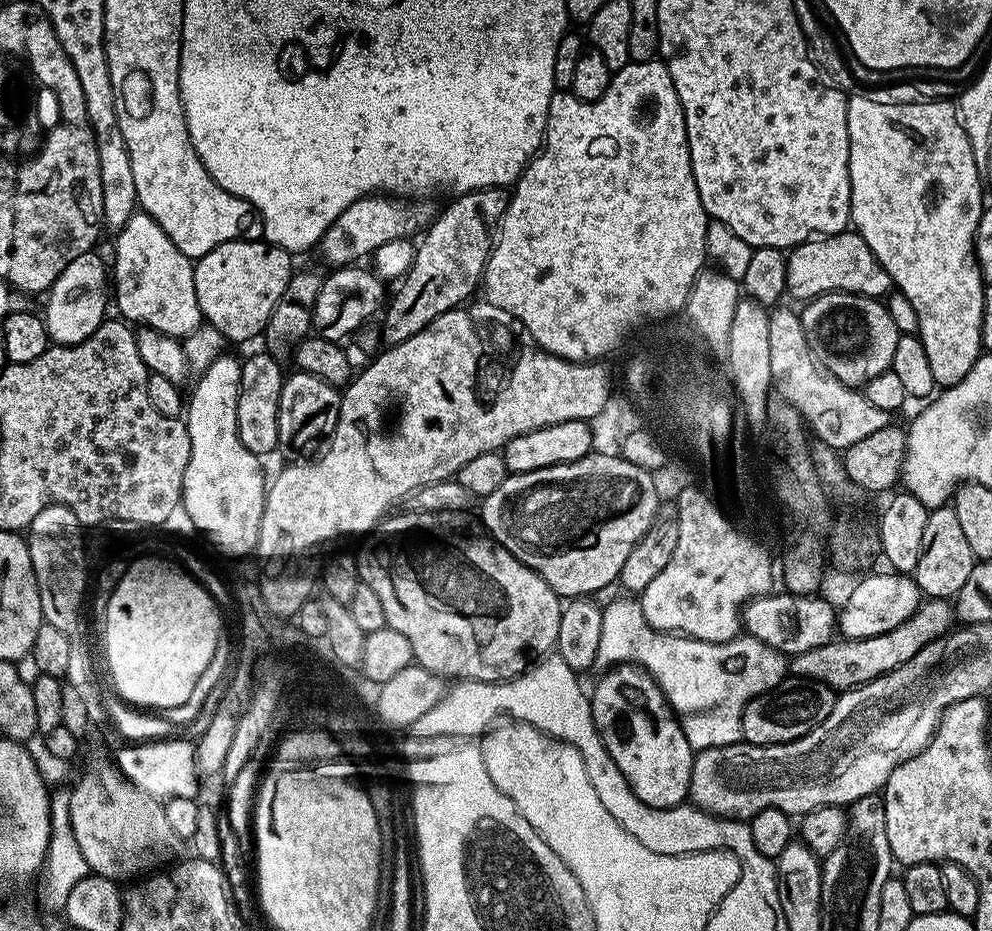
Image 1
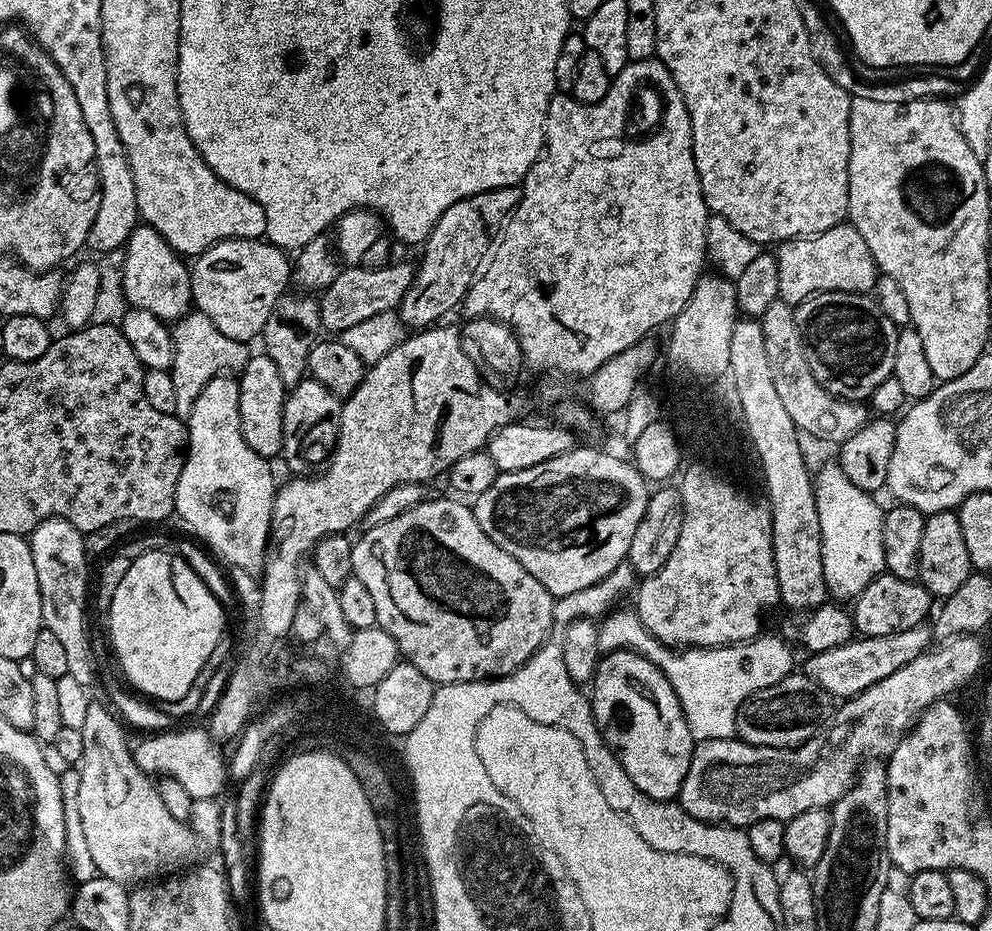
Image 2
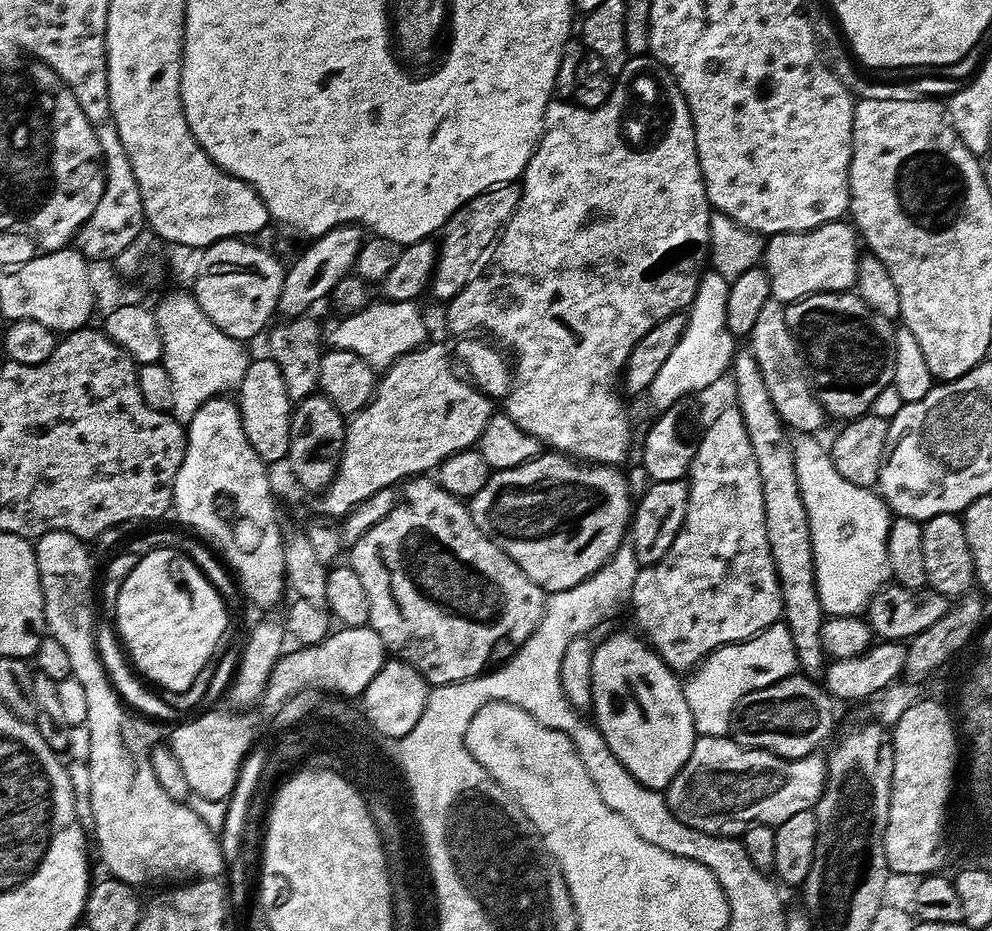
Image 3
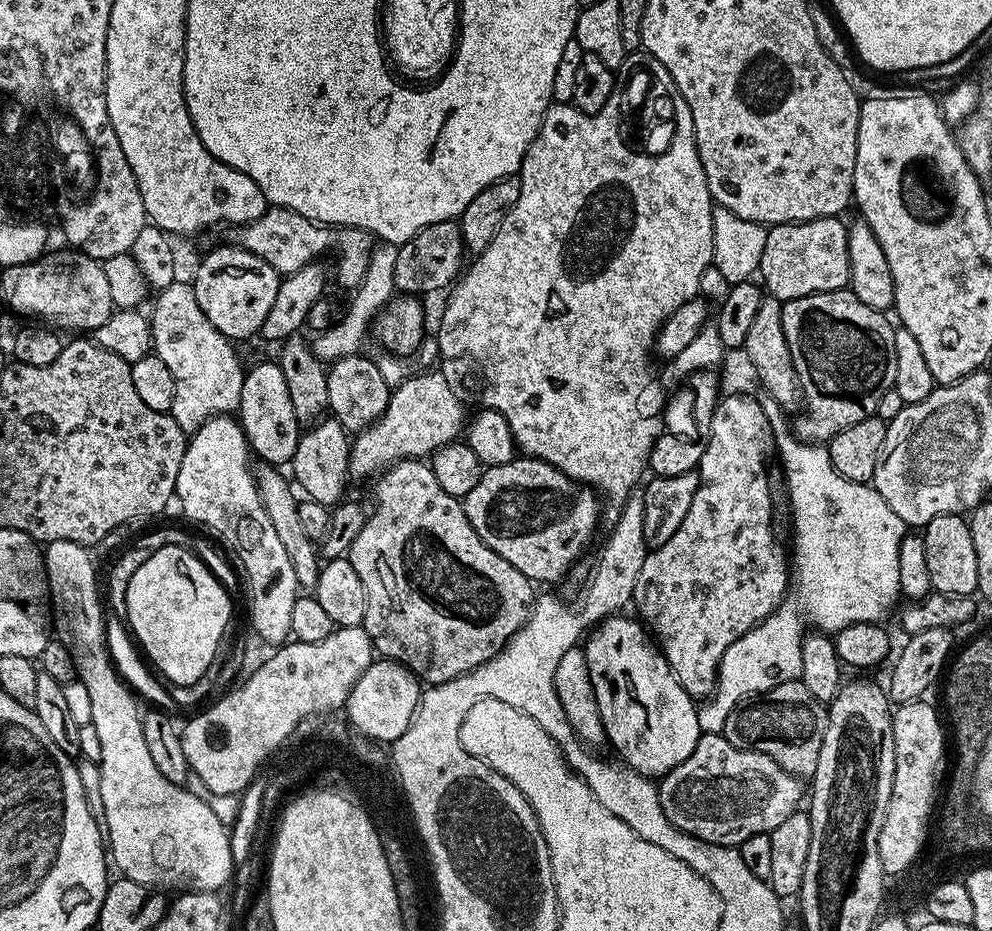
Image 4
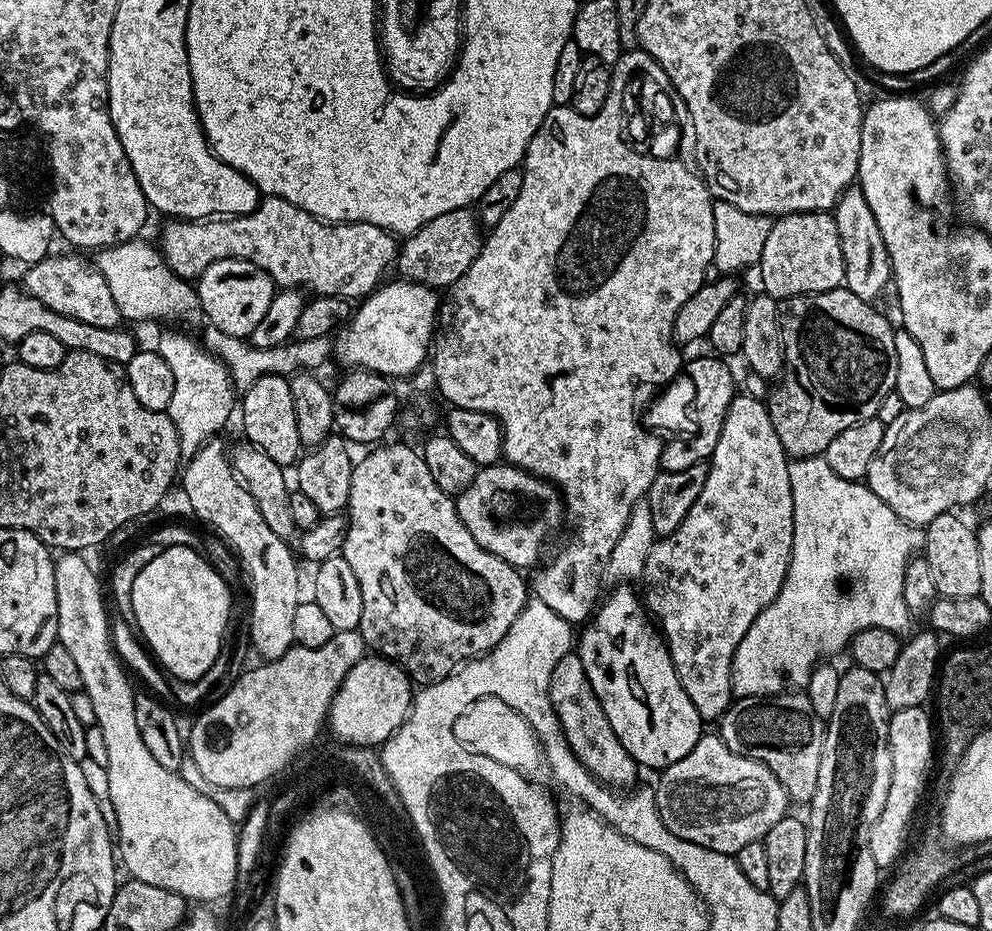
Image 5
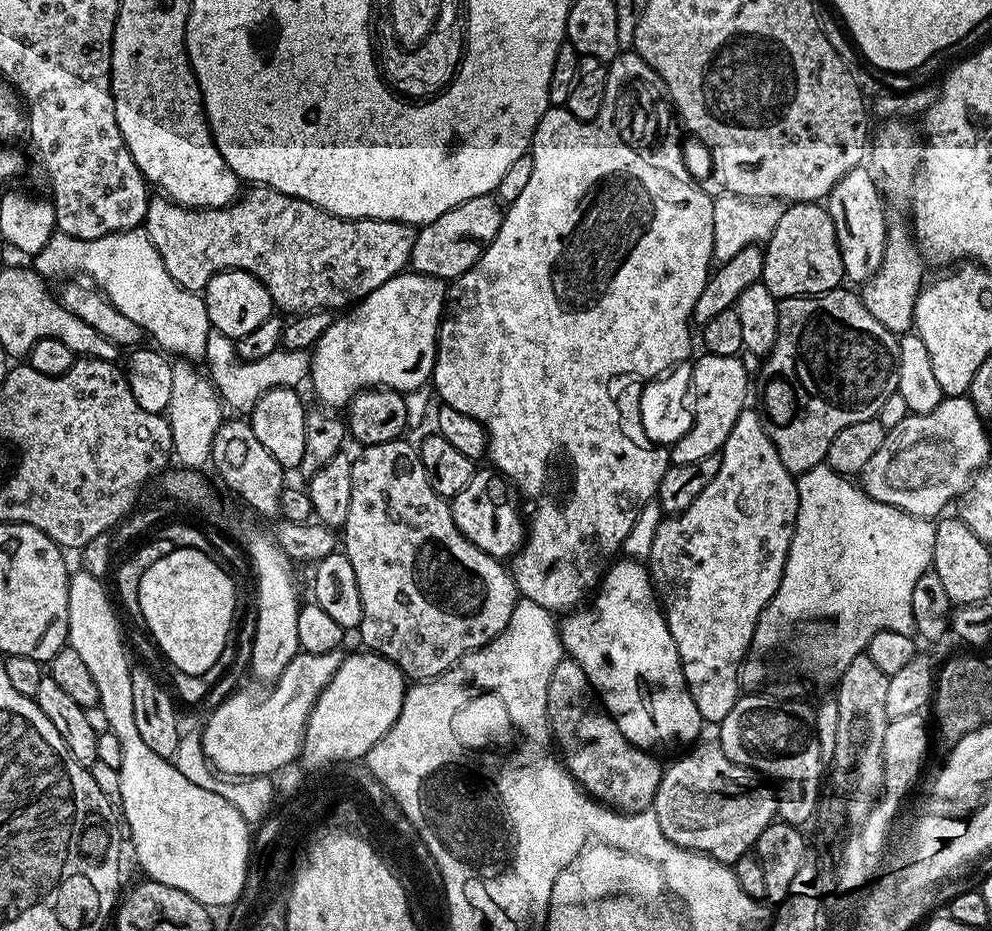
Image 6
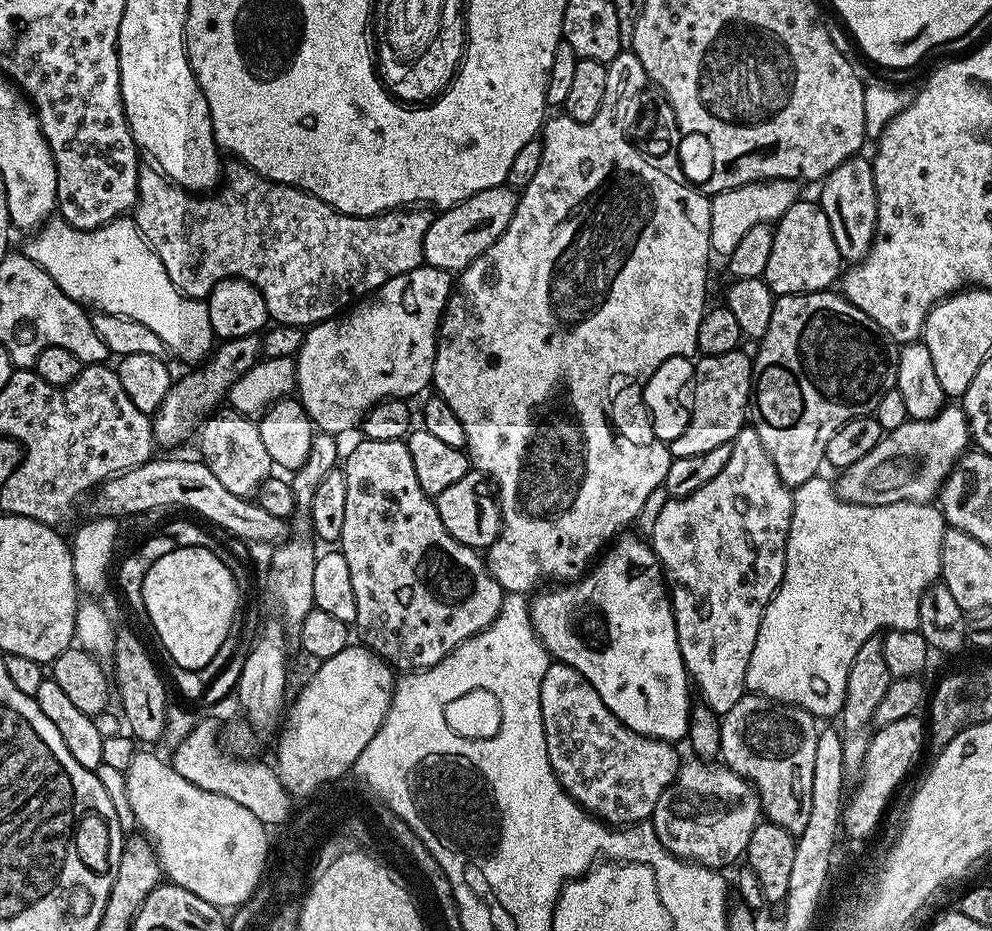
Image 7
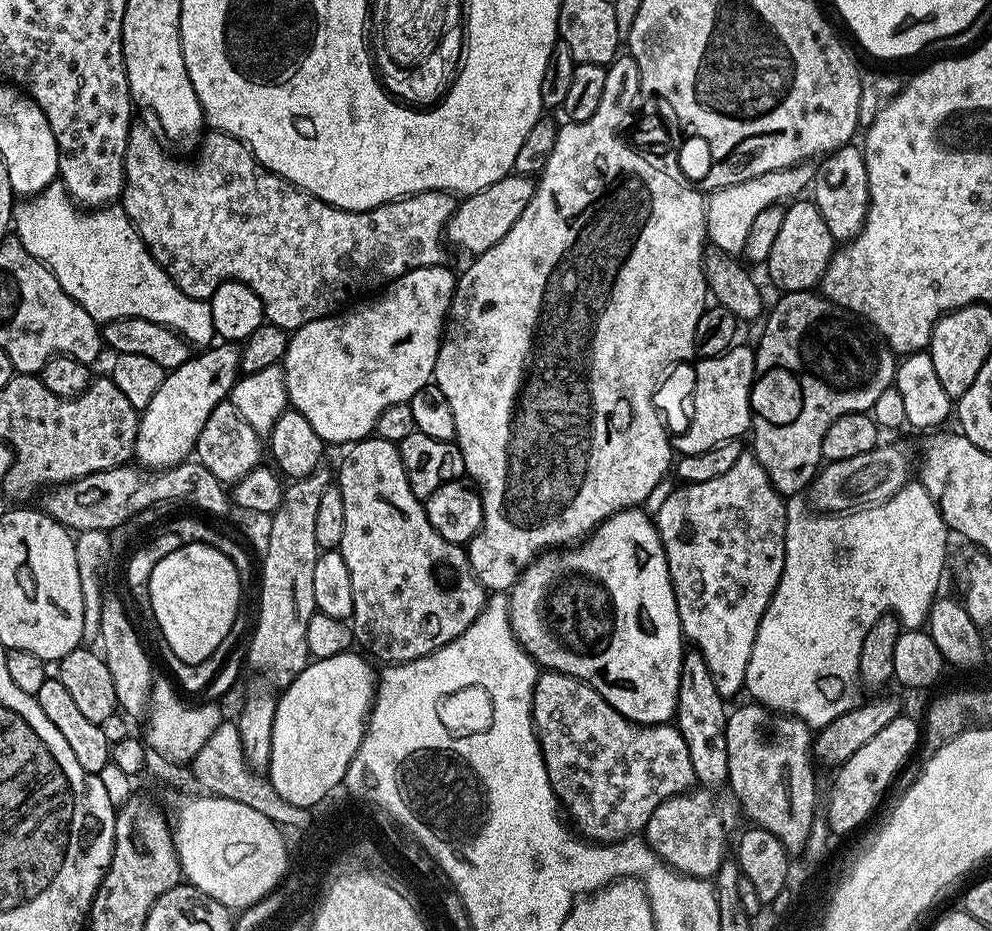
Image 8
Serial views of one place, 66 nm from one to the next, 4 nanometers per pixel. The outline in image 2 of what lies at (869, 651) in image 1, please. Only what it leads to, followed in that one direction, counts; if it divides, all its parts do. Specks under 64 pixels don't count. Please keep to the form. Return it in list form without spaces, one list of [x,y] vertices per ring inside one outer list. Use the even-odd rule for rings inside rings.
[[[927,623],[914,626],[914,630],[902,630],[902,634],[853,638],[842,646],[811,653],[802,672],[818,682],[818,686],[822,686],[822,690],[826,690],[833,698],[857,696],[862,694],[862,690],[882,682],[882,678],[890,678],[894,670],[902,670],[902,666],[914,662],[914,658],[928,651],[933,640],[933,629]]]

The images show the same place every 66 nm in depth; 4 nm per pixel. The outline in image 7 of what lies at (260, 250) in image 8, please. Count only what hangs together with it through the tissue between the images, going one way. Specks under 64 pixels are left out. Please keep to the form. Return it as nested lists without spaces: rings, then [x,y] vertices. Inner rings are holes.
[[[232,162],[229,168],[227,165],[223,169],[222,183],[211,194],[193,194],[173,184],[163,172],[155,167],[147,167],[140,168],[134,219],[138,230],[144,236],[144,241],[152,247],[154,254],[158,254],[158,258],[162,258],[162,266],[166,266],[166,274],[170,274],[170,282],[174,282],[174,286],[189,298],[207,298],[218,282],[239,278],[250,282],[260,291],[268,307],[268,315],[277,325],[311,326],[341,315],[345,309],[357,303],[361,298],[375,293],[376,289],[383,286],[390,278],[398,274],[406,274],[424,264],[424,239],[429,226],[432,225],[432,216],[424,213],[427,211],[393,210],[382,212],[379,216],[351,216],[338,211],[337,208],[331,208],[329,204],[322,202],[317,196],[311,196],[308,192],[302,191],[301,188],[267,180],[266,177],[258,175],[255,170],[239,162]]]

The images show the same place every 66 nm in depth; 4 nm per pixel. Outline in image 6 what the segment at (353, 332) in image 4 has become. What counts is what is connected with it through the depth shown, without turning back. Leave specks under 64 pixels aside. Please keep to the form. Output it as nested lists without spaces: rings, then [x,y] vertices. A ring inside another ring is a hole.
[[[215,330],[206,338],[206,354],[203,363],[208,364],[207,375],[219,391],[219,398],[227,407],[233,408],[233,413],[248,414],[258,398],[266,394],[271,388],[301,387],[300,383],[307,381],[312,367],[312,358],[307,351],[290,350],[283,346],[276,349],[274,354],[266,354],[266,358],[254,358],[241,361],[236,355],[236,346],[233,337]]]

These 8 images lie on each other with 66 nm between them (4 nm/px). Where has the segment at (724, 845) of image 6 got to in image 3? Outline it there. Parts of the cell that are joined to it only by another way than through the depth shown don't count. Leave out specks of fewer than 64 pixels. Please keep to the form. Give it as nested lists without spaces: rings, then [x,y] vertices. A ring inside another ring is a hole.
[[[697,735],[694,750],[686,758],[686,766],[668,784],[666,799],[670,810],[686,826],[702,830],[711,836],[743,837],[746,830],[755,824],[778,825],[793,814],[815,809],[824,783],[828,780],[828,762],[823,755],[804,756],[801,760],[787,760],[761,748],[744,748],[728,736]]]

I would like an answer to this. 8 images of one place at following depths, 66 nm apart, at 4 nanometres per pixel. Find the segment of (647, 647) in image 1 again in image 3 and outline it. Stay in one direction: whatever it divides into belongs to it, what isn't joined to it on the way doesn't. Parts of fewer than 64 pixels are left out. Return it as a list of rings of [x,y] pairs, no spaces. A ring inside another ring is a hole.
[[[783,622],[770,625],[749,640],[714,650],[682,684],[697,733],[702,736],[728,736],[732,730],[732,712],[738,701],[754,690],[785,680],[797,668],[794,642],[788,625]]]

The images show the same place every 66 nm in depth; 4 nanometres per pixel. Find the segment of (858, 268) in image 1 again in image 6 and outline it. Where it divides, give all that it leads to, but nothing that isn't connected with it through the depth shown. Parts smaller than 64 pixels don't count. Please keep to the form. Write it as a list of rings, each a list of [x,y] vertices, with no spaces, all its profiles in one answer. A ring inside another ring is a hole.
[[[789,203],[763,249],[762,282],[766,290],[770,290],[770,294],[777,298],[817,296],[820,292],[841,287],[845,279],[842,254],[838,250],[838,238],[834,234],[834,222],[823,203]]]

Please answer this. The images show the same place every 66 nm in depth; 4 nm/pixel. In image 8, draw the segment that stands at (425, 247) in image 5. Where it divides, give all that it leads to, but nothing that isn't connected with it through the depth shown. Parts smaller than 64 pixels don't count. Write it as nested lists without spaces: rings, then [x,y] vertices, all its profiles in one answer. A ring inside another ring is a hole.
[[[509,174],[486,186],[482,190],[463,197],[457,203],[455,212],[448,222],[446,240],[449,245],[461,248],[464,252],[479,254],[490,250],[490,246],[497,244],[504,235],[522,218],[522,210],[530,206],[530,198],[536,189],[536,180],[530,176]]]

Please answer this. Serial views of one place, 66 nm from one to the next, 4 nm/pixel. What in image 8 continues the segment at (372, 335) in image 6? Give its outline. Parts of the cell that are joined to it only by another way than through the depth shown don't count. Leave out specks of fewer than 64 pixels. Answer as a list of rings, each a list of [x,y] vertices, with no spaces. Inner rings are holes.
[[[432,264],[429,268],[415,268],[399,276],[387,290],[372,298],[377,300],[369,304],[357,303],[352,306],[357,308],[341,311],[340,324],[336,318],[325,318],[306,322],[291,333],[282,361],[289,405],[300,412],[329,445],[351,446],[373,435],[378,418],[382,418],[382,410],[390,410],[395,404],[407,404],[433,379],[448,307],[452,305],[452,293],[458,279],[455,271],[452,273],[444,267]]]

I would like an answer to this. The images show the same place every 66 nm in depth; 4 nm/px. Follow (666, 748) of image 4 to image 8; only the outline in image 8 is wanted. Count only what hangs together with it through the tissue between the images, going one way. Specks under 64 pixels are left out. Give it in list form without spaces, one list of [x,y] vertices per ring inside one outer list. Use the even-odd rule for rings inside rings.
[[[639,507],[616,512],[609,520],[603,520],[583,542],[577,543],[575,546],[565,546],[559,550],[540,553],[518,578],[515,586],[510,589],[509,612],[516,640],[523,645],[541,669],[570,674],[574,678],[586,682],[594,690],[598,690],[598,694],[602,694],[602,698],[606,698],[606,702],[610,702],[610,706],[614,706],[614,710],[618,710],[618,714],[622,714],[627,720],[632,720],[636,724],[667,724],[676,715],[678,686],[682,674],[686,641],[683,632],[680,631],[678,606],[676,605],[676,595],[672,589],[668,559],[656,529],[655,519],[649,513],[647,516],[644,511],[643,507]]]

